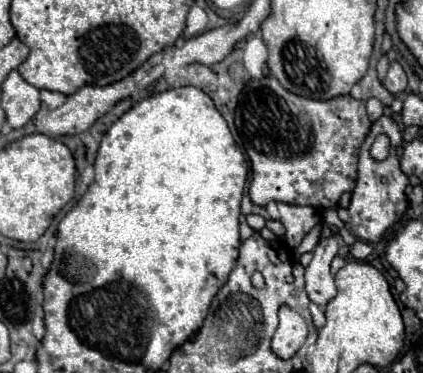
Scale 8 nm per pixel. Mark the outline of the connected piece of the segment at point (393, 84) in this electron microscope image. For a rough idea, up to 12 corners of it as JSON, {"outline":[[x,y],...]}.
{"outline":[[397,62],[391,64],[385,86],[393,96],[407,88],[407,76]]}

